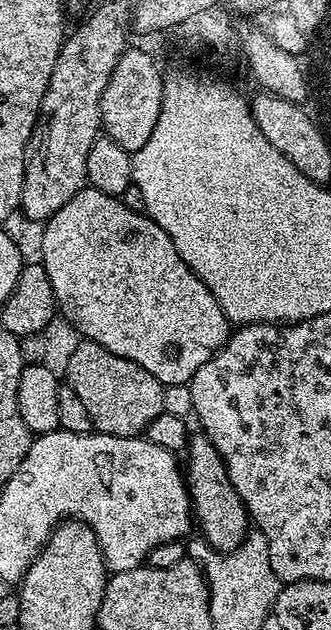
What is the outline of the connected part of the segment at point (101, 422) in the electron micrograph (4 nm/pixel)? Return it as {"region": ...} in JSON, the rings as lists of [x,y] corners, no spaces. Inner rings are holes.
{"region":[[[81,340],[63,374],[67,384],[79,392],[79,400],[83,400],[83,405],[87,407],[96,433],[135,438],[144,435],[155,416],[166,413],[166,386],[155,380],[147,368],[123,356],[115,356],[115,352],[103,348],[103,344]]]}

